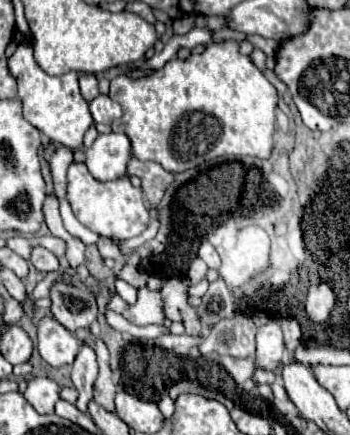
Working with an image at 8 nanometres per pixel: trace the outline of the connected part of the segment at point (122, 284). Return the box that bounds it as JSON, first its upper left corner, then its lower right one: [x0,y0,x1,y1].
[115,276,137,304]

